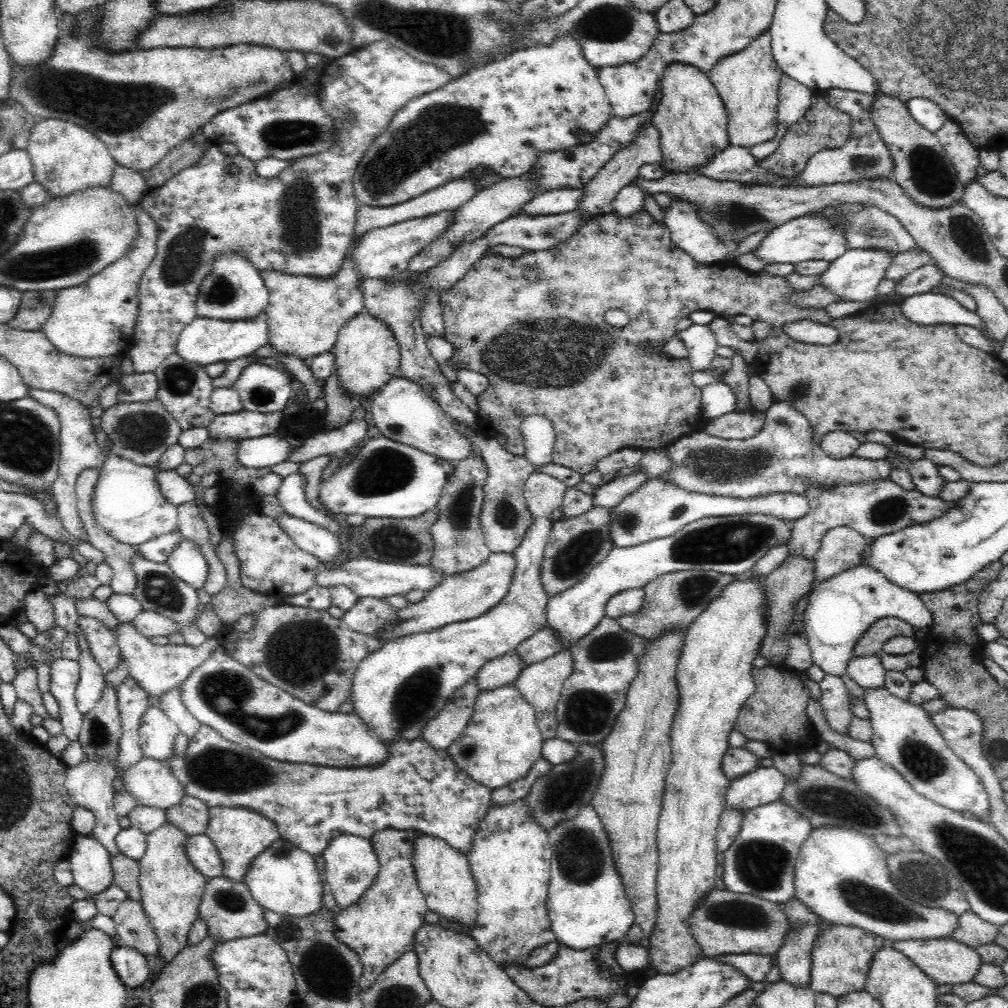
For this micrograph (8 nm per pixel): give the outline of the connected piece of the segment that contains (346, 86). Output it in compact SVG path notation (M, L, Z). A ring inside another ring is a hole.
M376 41L356 48L350 54L332 59L318 82L321 86L322 108L335 120L342 120L344 112L351 110L355 114L355 121L340 121L337 124L337 143L332 148L316 156L290 160L289 166L272 178L260 177L256 173L255 164L242 154L234 157L224 155L219 144L204 136L201 128L192 132L189 140L196 141L204 148L199 162L169 178L163 186L150 189L138 203L158 225L158 241L157 255L139 282L139 313L128 346L133 372L155 372L163 360L176 352L180 333L197 317L196 298L200 282L210 272L212 260L218 252L241 250L260 272L273 268L296 276L307 274L318 278L332 278L340 270L342 260L353 244L359 205L353 194L352 177L360 158L370 148L372 140L386 128L390 118L400 110L400 106L420 94L444 86L451 80L452 77L440 67L424 64L388 41ZM231 165L238 167L238 173L230 171Z

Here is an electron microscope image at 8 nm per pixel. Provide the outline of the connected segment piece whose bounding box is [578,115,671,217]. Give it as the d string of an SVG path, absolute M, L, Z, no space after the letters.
M650 115L640 122L640 126L636 128L634 138L628 142L628 146L624 146L622 150L618 150L614 157L609 162L600 168L596 177L586 186L584 192L584 200L580 204L579 212L584 214L584 217L596 217L608 210L611 203L615 200L618 192L629 186L634 178L638 177L639 169L644 164L658 164L665 171L665 176L670 174L670 169L664 165L664 157L662 157L662 149L660 142L660 133L654 124L653 117Z

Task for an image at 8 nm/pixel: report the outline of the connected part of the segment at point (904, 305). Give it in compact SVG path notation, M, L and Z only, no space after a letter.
M914 294L900 302L903 315L916 324L952 324L974 327L984 332L983 318L974 310L961 306L954 298L944 294Z

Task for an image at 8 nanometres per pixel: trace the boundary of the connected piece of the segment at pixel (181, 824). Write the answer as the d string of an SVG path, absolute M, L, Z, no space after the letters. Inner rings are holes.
M184 795L184 798L166 810L166 818L188 836L202 834L209 825L209 806L199 798Z

